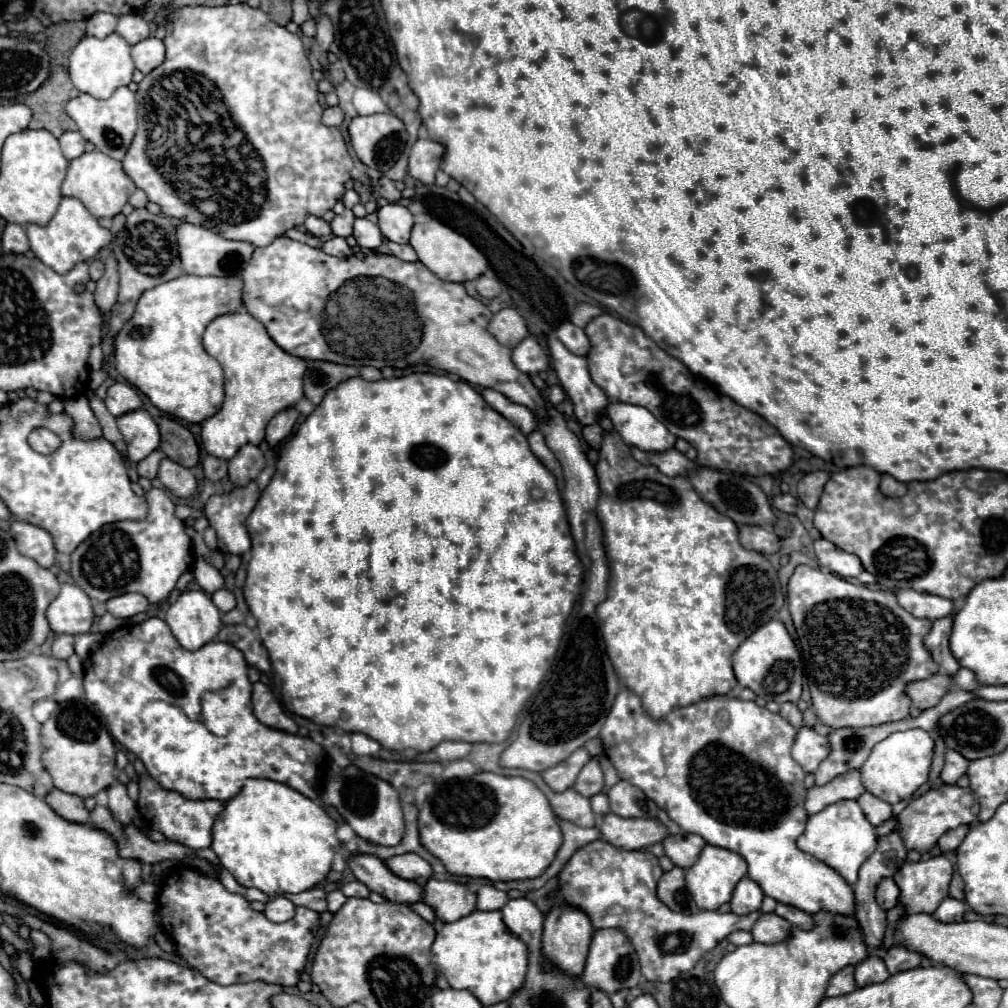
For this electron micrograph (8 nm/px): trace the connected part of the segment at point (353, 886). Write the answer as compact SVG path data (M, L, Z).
M354 881L354 883L344 883L340 891L342 891L346 897L368 897L368 895L370 895L368 887L366 887L364 883L360 883L360 881Z

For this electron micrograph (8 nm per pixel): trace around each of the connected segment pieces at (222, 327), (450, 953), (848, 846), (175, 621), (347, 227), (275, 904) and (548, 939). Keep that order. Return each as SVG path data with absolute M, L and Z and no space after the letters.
M234 311L216 317L206 327L202 343L206 353L212 355L224 369L226 399L220 411L202 423L200 435L208 453L228 461L234 457L240 445L246 445L248 441L260 445L268 421L278 411L298 403L298 399L304 395L302 379L306 361L280 349L270 339L264 325L248 311Z
M476 909L476 911L472 911L470 915L466 915L466 917L458 919L458 921L454 921L454 923L444 923L442 931L436 935L436 939L434 939L434 943L432 943L432 961L434 961L436 967L444 973L444 977L446 977L448 983L450 983L450 987L470 991L482 1005L494 1005L494 1003L500 1003L500 1001L510 999L512 993L514 993L516 989L520 989L520 985L524 983L524 977L526 977L526 971L528 971L528 947L526 947L514 933L502 931L502 913L500 913L500 911L478 911L478 909Z
M848 799L848 801L838 801L834 805L828 805L824 811L808 817L806 831L798 837L798 847L804 853L810 853L816 859L824 861L828 867L840 873L846 883L854 885L858 879L860 865L874 853L876 841L878 839L874 833L874 825L864 817L860 805Z
M184 591L166 611L164 621L172 629L178 643L196 651L216 637L220 631L220 611L204 591Z
M344 209L342 215L336 215L330 223L332 227L332 235L338 235L338 237L348 237L352 235L352 225L354 225L354 213L350 209Z
M278 895L266 903L264 915L274 923L282 923L282 921L288 921L294 917L294 909L296 907L292 905L292 901L288 901L284 895Z
M556 903L550 909L550 913L546 915L546 921L544 921L542 955L546 959L550 959L552 963L556 963L566 973L580 975L584 971L584 963L586 963L586 955L588 955L588 945L590 945L592 933L594 933L592 921L582 909L572 907L568 903Z

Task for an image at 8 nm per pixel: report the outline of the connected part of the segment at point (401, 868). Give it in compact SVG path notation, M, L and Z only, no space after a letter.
M406 853L406 855L396 855L390 857L386 861L388 869L392 873L396 873L402 879L410 879L410 881L426 881L432 877L432 867L428 861L424 861L420 855L416 853Z

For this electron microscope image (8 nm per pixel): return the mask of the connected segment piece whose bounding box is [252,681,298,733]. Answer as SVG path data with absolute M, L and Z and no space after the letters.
M260 681L254 683L252 705L254 705L254 715L258 717L260 723L264 723L268 727L274 727L274 729L280 729L280 731L288 731L288 733L298 731L296 723L284 713L280 701L274 697L270 687L260 683Z

